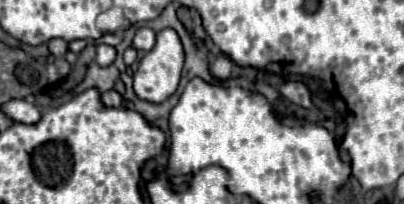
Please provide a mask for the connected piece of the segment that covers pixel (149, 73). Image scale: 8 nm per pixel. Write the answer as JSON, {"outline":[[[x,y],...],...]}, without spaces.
{"outline":[[[172,28],[156,34],[156,46],[140,60],[134,74],[134,92],[140,100],[160,104],[178,88],[184,64],[180,38]]]}

